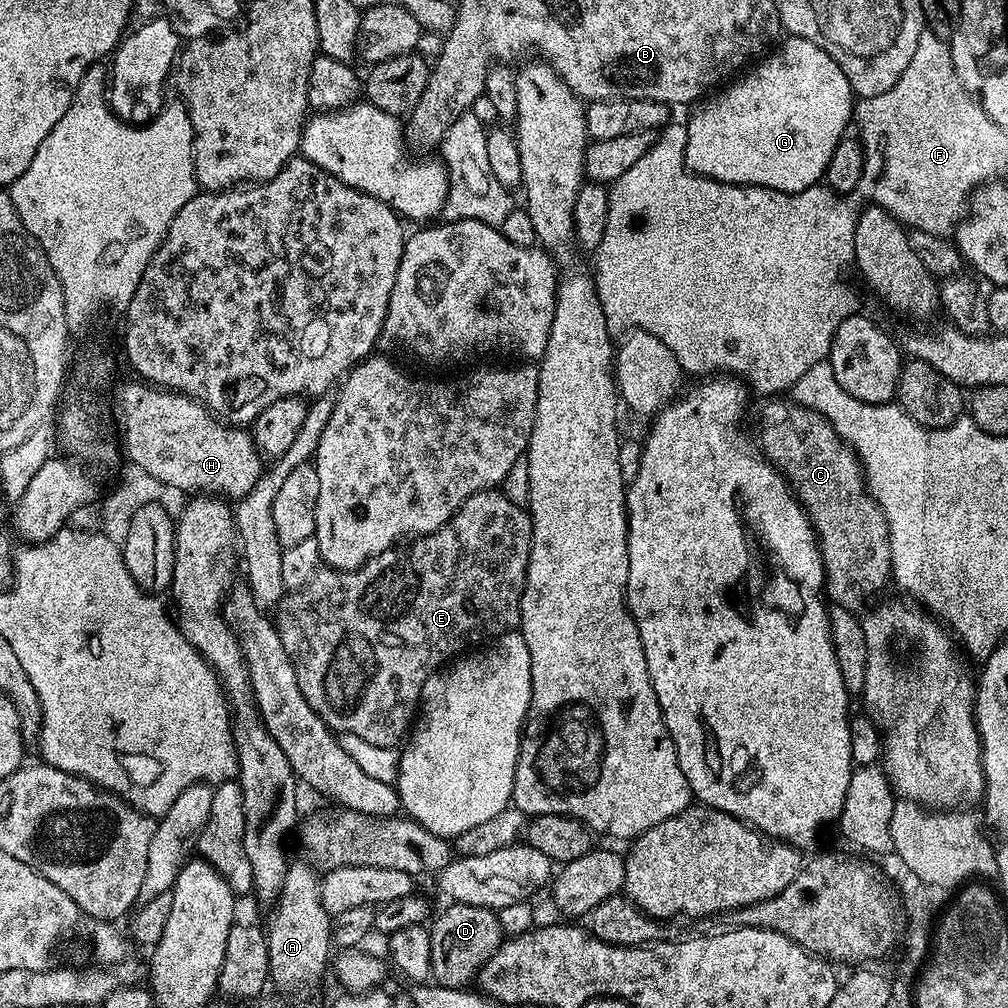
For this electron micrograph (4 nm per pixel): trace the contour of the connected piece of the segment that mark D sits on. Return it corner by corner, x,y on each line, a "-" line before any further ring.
449,903
449,908
430,924
431,979
442,988
467,989
479,977
482,966
500,948
505,939
499,915
491,908

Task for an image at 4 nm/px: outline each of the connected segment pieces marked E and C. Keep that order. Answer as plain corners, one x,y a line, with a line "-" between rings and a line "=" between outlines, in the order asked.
500,490
475,492
462,502
450,522
446,522
437,532
431,532
429,536
417,536
403,546
387,548
382,554
370,558
360,568
349,572
338,572
335,568
325,567
317,572
314,578
310,578
306,586
283,595
274,608
274,623
278,638
282,638
282,646
286,646
286,654
290,654
290,662
294,662
294,674
298,678
298,686
302,689
302,698
310,702
310,710
314,710
314,714
318,714
322,722
326,722
337,734
358,734
358,738
370,742
373,746
396,748
409,735
410,725
418,712
423,684
428,678
437,670
443,669
453,658
459,657
467,649
464,648
467,644
480,646
485,642
495,641
506,632
519,629
520,603
531,545
532,518
523,507
508,501
=
764,398
756,408
754,440
764,457
784,473
816,531
824,563
824,590
835,607
859,613
860,607
892,575
886,514
868,493
856,451
814,410
791,398

